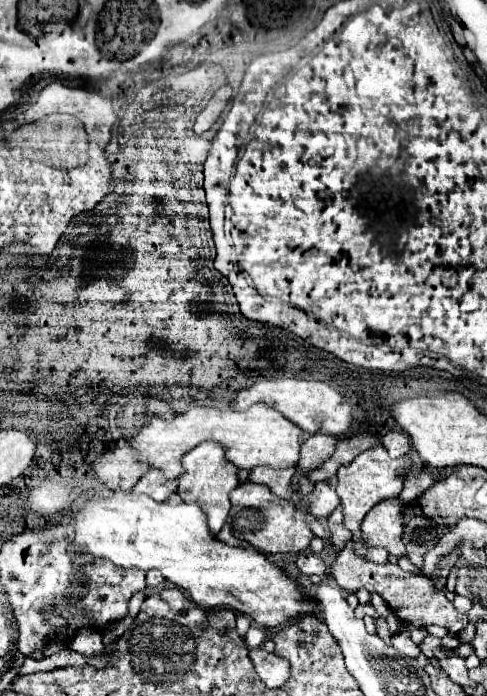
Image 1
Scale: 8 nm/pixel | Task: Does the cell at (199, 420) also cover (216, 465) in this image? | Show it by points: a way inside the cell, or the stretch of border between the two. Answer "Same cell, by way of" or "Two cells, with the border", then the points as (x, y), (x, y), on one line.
Two cells, with the border (185, 456), (186, 453), (189, 453), (194, 447), (204, 443), (204, 441), (217, 441), (227, 448), (227, 460), (231, 461), (239, 470)

